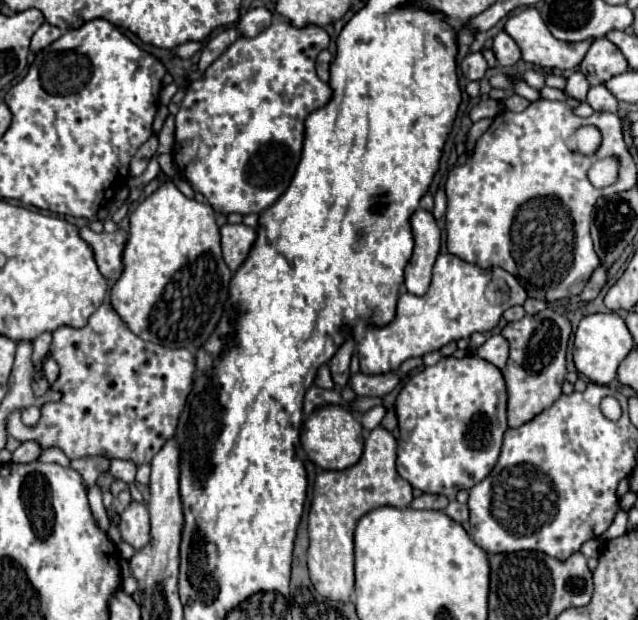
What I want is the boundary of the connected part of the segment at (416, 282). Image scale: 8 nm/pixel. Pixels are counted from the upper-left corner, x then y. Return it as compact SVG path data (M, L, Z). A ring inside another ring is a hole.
M418 208L410 216L414 236L414 254L404 268L404 286L408 292L422 296L432 278L432 266L440 252L440 230L432 212Z

